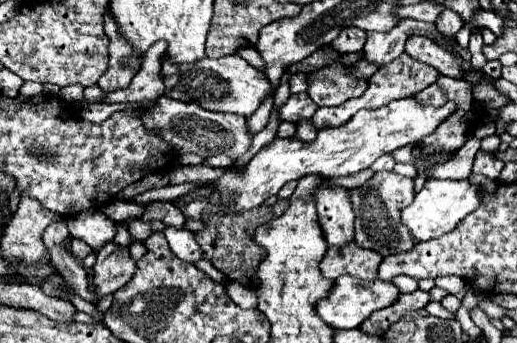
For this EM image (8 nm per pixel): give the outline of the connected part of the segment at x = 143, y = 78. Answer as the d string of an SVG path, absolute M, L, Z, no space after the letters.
M156 42L154 48L150 48L146 52L142 70L138 72L138 76L134 76L134 80L130 82L128 88L124 90L114 90L104 94L102 102L128 102L128 104L136 104L136 102L150 102L156 100L156 96L160 96L164 92L164 84L162 80L156 78L158 74L158 62L160 56L166 52L166 42Z

